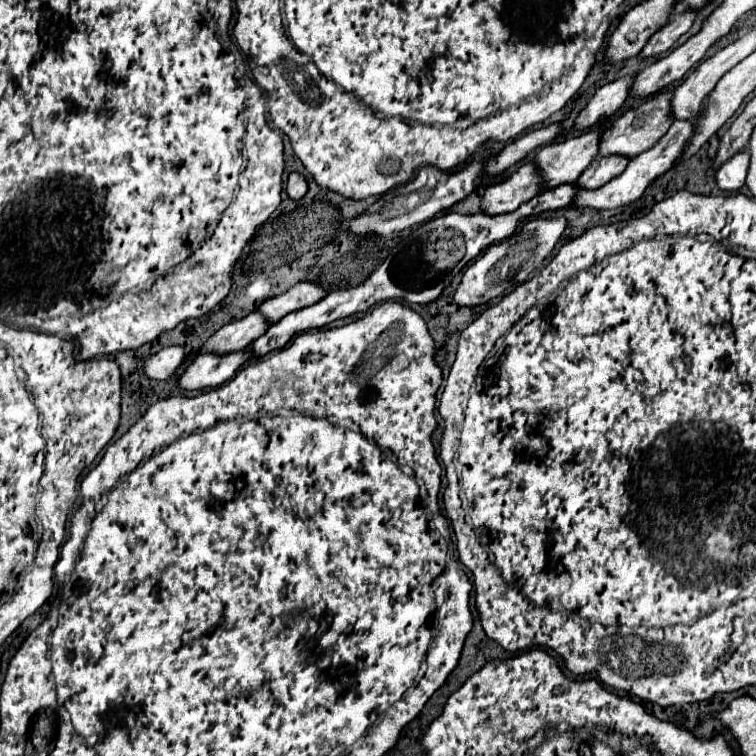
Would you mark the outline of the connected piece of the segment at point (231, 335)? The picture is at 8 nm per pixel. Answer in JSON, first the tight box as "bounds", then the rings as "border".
{"bounds":[202,312,274,354],"border":[[[258,312],[248,314],[242,320],[236,320],[232,324],[222,326],[202,348],[202,354],[206,352],[216,352],[216,354],[230,354],[236,350],[246,348],[250,342],[254,342],[254,338],[260,338],[262,334],[266,334],[266,330],[272,326],[274,322],[266,322],[266,318],[260,318]]]}

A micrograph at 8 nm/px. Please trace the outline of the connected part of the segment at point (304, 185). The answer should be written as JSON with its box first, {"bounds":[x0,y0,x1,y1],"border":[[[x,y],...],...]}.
{"bounds":[286,172,308,200],"border":[[[292,172],[290,178],[288,178],[288,184],[286,184],[286,192],[288,192],[290,198],[300,200],[308,192],[308,180],[306,180],[306,176],[302,176],[298,172]]]}

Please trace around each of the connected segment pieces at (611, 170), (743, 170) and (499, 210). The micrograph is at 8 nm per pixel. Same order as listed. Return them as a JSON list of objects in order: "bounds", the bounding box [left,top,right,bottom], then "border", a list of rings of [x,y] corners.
[{"bounds":[574,158,628,190],"border":[[[600,158],[594,164],[590,164],[580,178],[574,182],[574,186],[578,186],[580,190],[596,190],[600,186],[604,186],[606,182],[610,182],[612,178],[616,178],[618,174],[622,174],[622,170],[628,166],[628,158]]]},{"bounds":[716,152,750,192],"border":[[[738,152],[734,158],[722,164],[722,168],[716,174],[716,186],[722,192],[736,192],[744,186],[746,174],[748,174],[748,164],[750,164],[750,152]]]},{"bounds":[480,162,540,216],"border":[[[532,162],[522,164],[504,182],[486,186],[480,210],[486,216],[514,212],[522,202],[526,202],[538,194],[538,184],[540,184],[540,174],[534,168],[534,164]]]}]

